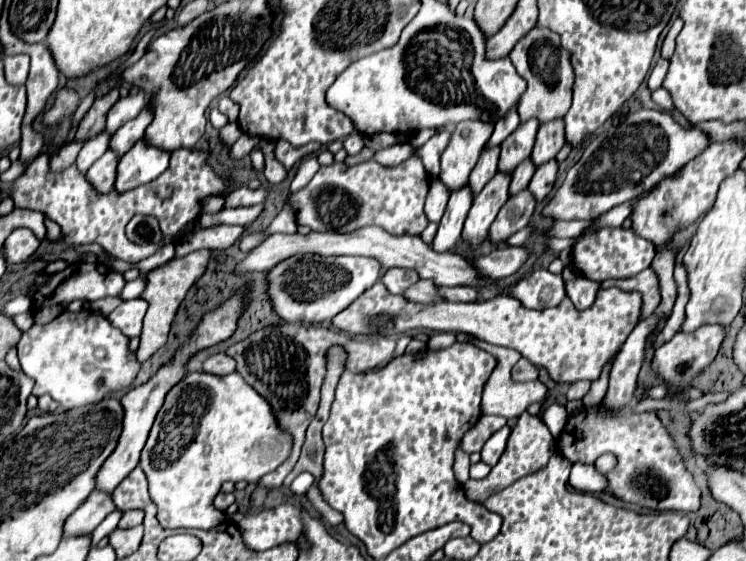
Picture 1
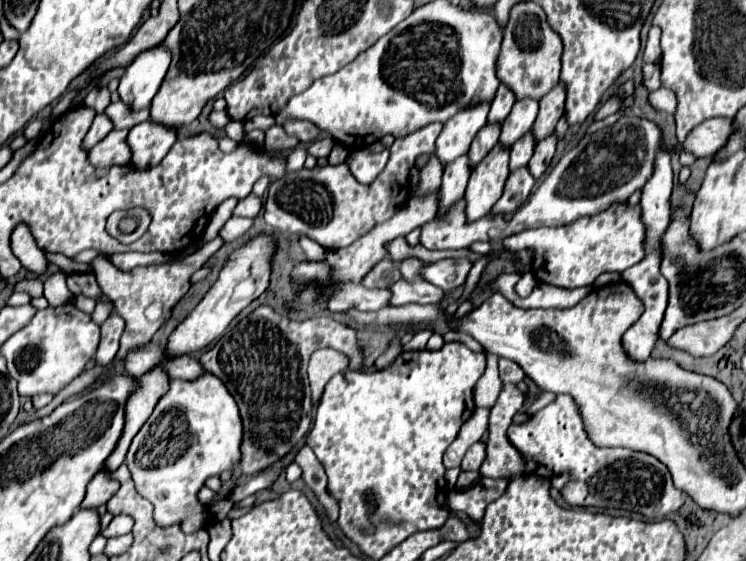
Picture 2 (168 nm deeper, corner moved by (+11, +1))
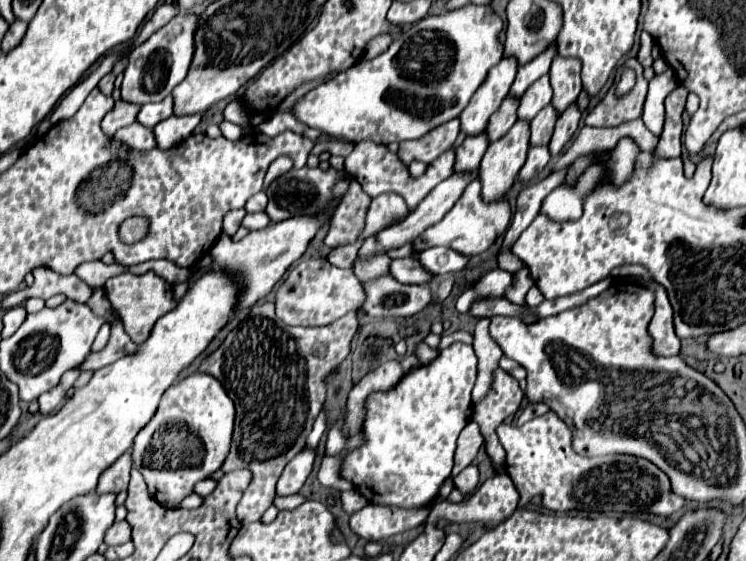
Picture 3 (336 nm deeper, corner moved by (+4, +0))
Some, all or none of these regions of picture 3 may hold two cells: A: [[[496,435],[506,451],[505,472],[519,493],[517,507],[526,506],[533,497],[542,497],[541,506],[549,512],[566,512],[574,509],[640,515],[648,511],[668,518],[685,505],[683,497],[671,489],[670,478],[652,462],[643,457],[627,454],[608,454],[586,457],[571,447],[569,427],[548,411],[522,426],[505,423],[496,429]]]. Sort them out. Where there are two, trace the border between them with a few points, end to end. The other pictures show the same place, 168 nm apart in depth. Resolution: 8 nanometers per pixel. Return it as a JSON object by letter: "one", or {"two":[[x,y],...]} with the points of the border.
{"A":"one"}

